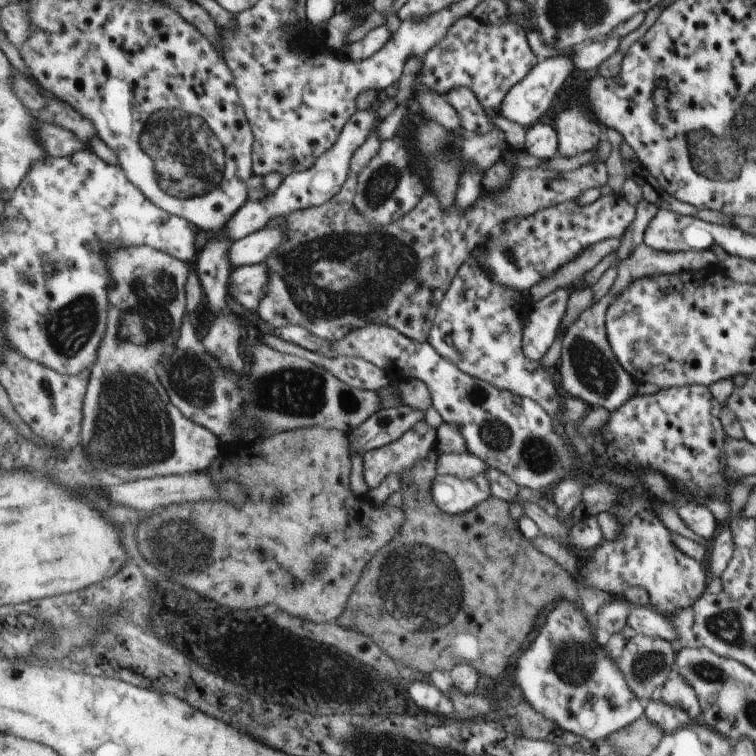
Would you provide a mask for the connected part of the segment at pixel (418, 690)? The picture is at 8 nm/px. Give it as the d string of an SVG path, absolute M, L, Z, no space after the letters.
M413 681L409 688L410 698L413 698L415 704L419 708L423 708L423 712L435 714L435 716L443 716L449 718L453 714L453 707L447 694L437 690L433 685L426 684L420 681Z

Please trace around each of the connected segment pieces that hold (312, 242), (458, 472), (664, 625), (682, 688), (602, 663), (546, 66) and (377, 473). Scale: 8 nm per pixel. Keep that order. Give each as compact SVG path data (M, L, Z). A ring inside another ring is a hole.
M385 99L378 101L375 112L378 113L379 120L362 147L351 155L346 181L337 194L319 206L276 216L266 222L264 228L278 227L284 235L274 251L263 260L269 273L269 284L265 288L265 296L255 308L261 320L271 324L273 330L284 325L299 325L317 338L339 340L356 328L373 323L389 326L414 342L426 342L433 327L438 304L449 290L458 269L466 263L467 256L470 256L477 244L484 245L488 236L510 219L534 215L535 212L556 204L573 201L590 187L599 189L606 184L605 164L599 160L579 166L576 170L559 173L551 168L519 168L516 174L511 176L510 186L505 192L495 192L495 196L484 192L476 198L474 206L469 206L467 210L457 210L453 205L443 210L438 198L428 191L418 205L401 219L385 227L371 224L363 220L354 207L353 198L357 193L355 176L359 176L367 162L377 154L381 144L377 131L390 120L396 106L394 102Z
M441 453L437 456L437 474L470 479L483 474L485 464L471 453Z
M630 606L620 635L626 642L635 635L660 636L663 640L676 642L676 632L669 617L659 614L651 606Z
M673 674L671 680L666 680L666 683L661 690L656 692L656 695L659 700L662 700L663 704L686 712L693 722L699 716L699 698L678 674Z
M557 601L557 606L547 614L545 624L539 628L533 642L518 658L512 681L535 712L553 721L562 731L571 732L573 738L585 738L588 741L610 738L615 732L641 718L644 706L637 702L623 672L615 661L604 655L602 648L593 642L589 623L585 621L578 602Z
M555 56L539 60L534 69L518 84L515 84L507 96L501 100L497 114L523 128L532 126L549 109L557 91L563 86L565 78L573 69L573 62L569 56Z
M424 418L411 425L397 440L374 448L362 454L362 475L369 489L375 488L389 473L401 474L434 450L436 444L436 429L431 428Z

